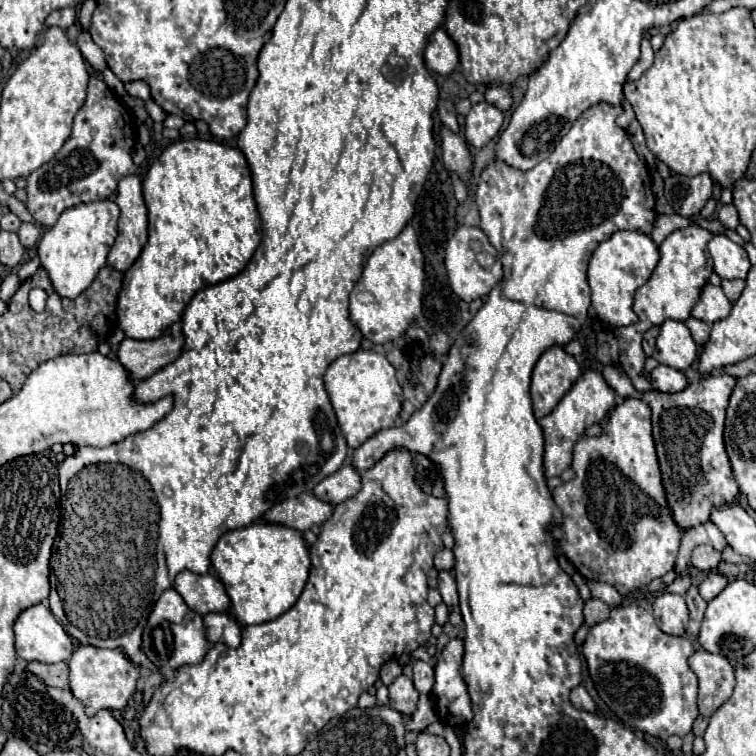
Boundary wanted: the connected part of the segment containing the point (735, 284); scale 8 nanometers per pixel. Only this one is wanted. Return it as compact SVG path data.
M742 279L722 281L722 289L724 289L724 293L726 293L726 297L728 297L728 301L730 301L730 303L736 303L736 301L738 301L738 297L740 297L740 293L742 293L744 285L746 285L746 283L744 283Z

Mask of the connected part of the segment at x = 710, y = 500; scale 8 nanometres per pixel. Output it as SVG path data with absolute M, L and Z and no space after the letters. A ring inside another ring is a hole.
M718 373L700 379L694 387L686 387L680 393L644 393L644 401L652 409L654 441L668 493L668 505L672 505L676 525L682 529L708 521L710 509L718 503L738 503L738 489L722 439L726 407L734 385L736 379L732 375Z

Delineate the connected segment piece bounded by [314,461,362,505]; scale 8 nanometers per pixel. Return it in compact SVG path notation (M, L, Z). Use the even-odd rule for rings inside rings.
M348 461L340 471L328 475L320 485L316 485L314 493L316 497L324 501L332 501L332 505L338 505L340 501L346 501L348 497L354 497L360 491L362 477L358 469Z

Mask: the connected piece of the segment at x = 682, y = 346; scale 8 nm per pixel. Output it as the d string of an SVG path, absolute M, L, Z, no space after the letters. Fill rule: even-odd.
M666 321L656 339L656 351L652 357L662 365L684 371L696 361L698 347L682 321Z

